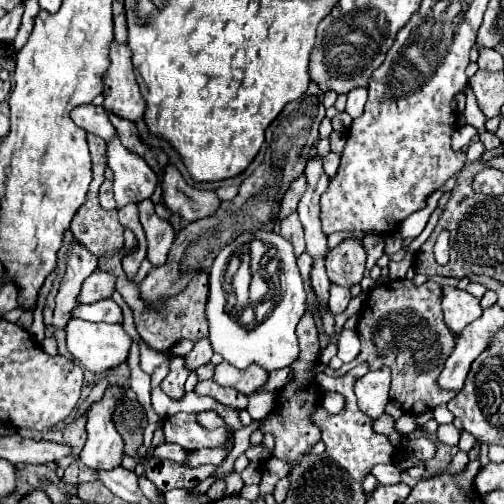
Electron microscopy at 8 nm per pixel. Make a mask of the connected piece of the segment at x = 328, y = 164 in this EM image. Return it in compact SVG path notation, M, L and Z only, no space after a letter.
M330 151L330 153L326 155L326 159L324 159L324 171L332 177L332 175L338 171L338 163L340 163L340 153Z

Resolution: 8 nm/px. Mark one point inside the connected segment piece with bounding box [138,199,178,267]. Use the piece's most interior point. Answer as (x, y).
(160, 234)

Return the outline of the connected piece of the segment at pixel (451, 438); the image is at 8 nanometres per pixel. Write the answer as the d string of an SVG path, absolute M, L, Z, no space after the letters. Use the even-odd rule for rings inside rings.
M453 423L440 425L436 435L438 435L438 439L440 439L442 443L448 443L448 445L456 445L458 439L460 439L460 433L458 433L458 429L453 425Z

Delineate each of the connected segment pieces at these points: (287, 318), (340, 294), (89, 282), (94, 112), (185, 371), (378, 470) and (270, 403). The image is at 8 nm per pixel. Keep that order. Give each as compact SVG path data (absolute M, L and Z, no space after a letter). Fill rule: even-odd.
M258 231L256 239L264 241L266 245L272 245L276 249L276 257L280 261L280 301L276 303L272 313L268 317L264 317L262 323L244 325L234 315L228 315L224 275L226 275L226 267L228 267L230 257L232 257L236 247L226 247L216 257L216 261L210 269L210 297L208 297L208 303L206 303L206 317L208 317L208 323L210 323L208 337L210 337L214 353L220 353L224 357L224 361L232 363L234 367L246 369L246 365L258 363L266 371L272 371L272 369L288 367L292 361L298 359L300 349L298 349L298 339L296 339L296 325L298 325L298 321L304 313L306 291L304 291L304 283L302 283L302 277L300 277L300 271L298 271L298 265L296 265L296 255L292 251L292 245L284 237L280 237L278 233Z
M330 285L330 299L328 299L328 305L330 305L330 311L334 313L334 315L338 315L338 313L342 313L344 309L346 309L346 305L348 305L348 301L352 299L352 295L350 295L350 289L348 287L338 287L338 285Z
M100 267L82 283L82 291L78 295L78 303L96 303L100 299L110 299L116 291L114 273L102 271Z
M80 105L72 111L72 121L86 129L88 133L94 133L98 137L102 137L104 141L114 139L116 137L116 127L110 123L108 119L108 111L104 111L104 107L96 107L96 105Z
M172 355L170 359L170 373L166 375L166 379L162 381L162 391L168 393L172 399L180 399L185 394L184 383L191 371L184 365L184 357L180 355Z
M376 465L372 469L372 475L382 485L396 485L396 483L400 483L400 469L396 465Z
M259 393L248 398L247 411L253 420L259 420L267 416L276 406L275 393Z

